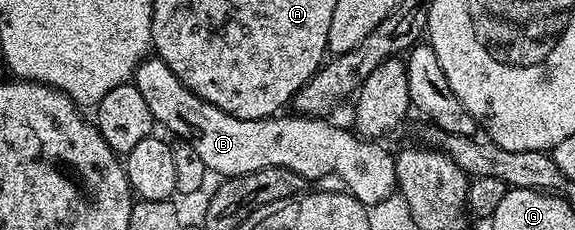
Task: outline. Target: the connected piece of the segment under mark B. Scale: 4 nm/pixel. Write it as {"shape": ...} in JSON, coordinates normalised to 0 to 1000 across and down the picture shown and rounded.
{"shape":[[[273,243],[247,261],[230,348],[247,396],[266,526],[280,535],[308,604],[334,630],[370,761],[395,774],[473,726],[511,739],[543,791],[581,748],[598,791],[597,813],[640,904],[687,830],[683,665],[657,630],[663,622],[584,548],[572,517],[520,496],[482,496],[463,517],[407,513],[370,448],[344,426]]]}

